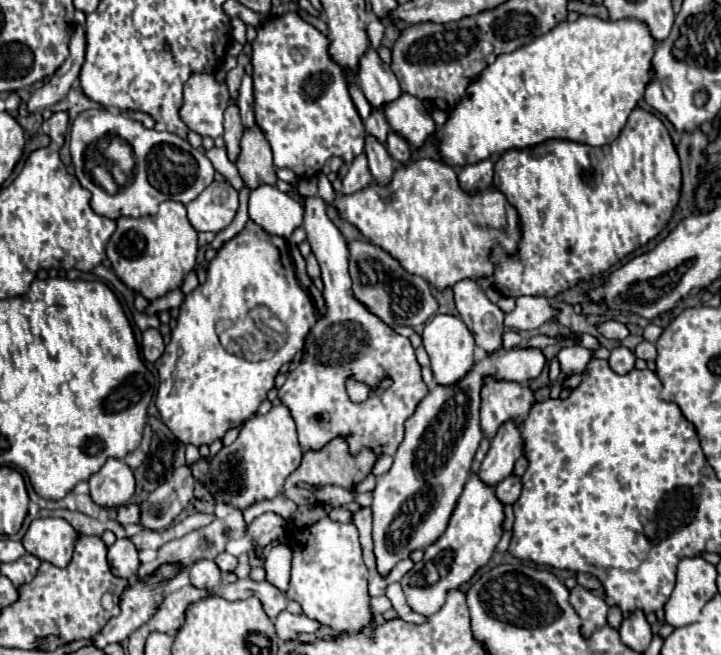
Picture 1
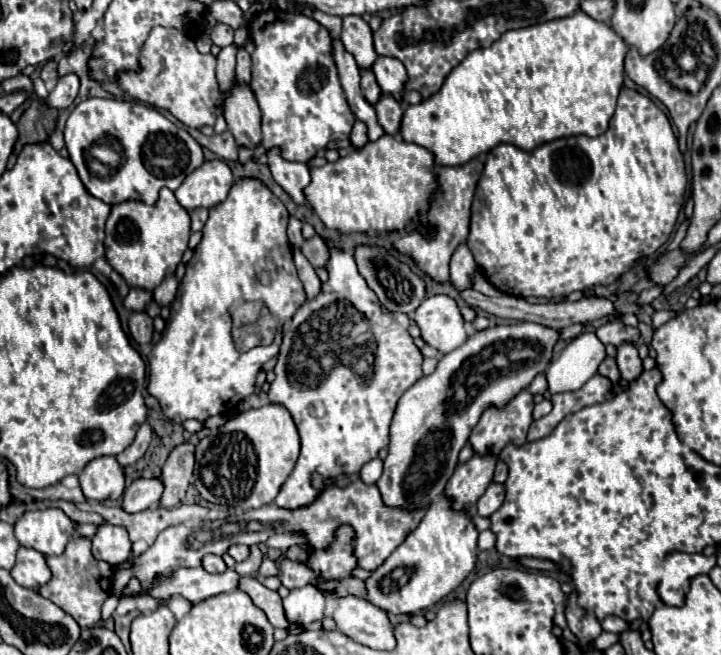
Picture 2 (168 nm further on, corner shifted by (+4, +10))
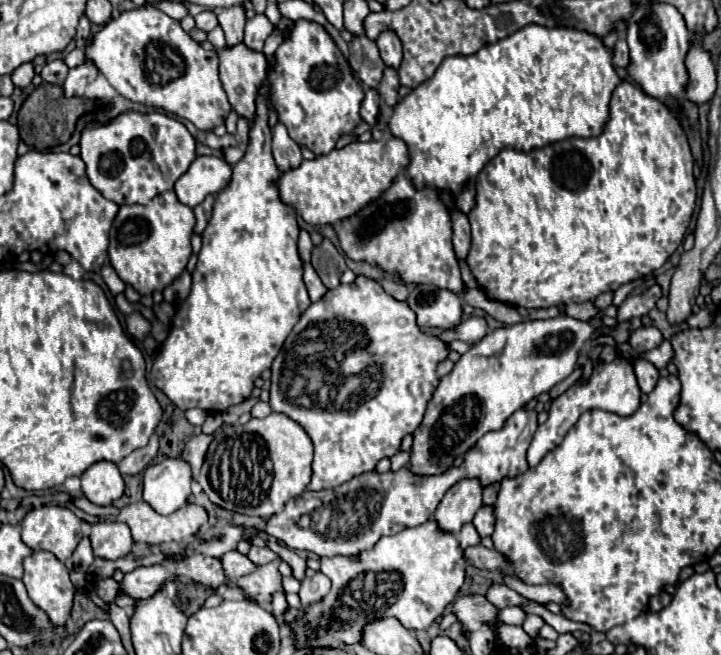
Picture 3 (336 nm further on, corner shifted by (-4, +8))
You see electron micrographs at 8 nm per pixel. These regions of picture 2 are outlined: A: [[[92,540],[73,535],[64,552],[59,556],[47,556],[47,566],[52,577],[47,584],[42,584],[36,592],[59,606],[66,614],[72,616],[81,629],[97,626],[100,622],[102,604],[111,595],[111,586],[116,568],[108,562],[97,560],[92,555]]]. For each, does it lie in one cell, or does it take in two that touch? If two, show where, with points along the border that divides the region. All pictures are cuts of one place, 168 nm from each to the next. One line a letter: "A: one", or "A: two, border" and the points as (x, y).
A: one

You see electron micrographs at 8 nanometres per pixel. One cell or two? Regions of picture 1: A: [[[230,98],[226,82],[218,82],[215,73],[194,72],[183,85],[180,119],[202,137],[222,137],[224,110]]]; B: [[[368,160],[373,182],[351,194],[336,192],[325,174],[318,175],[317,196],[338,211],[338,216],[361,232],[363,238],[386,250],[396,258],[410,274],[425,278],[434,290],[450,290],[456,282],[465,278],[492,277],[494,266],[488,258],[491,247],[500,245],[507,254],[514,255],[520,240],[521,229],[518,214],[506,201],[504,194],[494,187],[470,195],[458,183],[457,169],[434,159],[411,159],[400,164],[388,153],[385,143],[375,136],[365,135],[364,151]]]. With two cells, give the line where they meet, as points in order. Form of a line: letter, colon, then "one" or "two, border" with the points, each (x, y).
A: one
B: two, border (400, 164), (392, 171), (391, 177), (386, 182), (373, 181)

